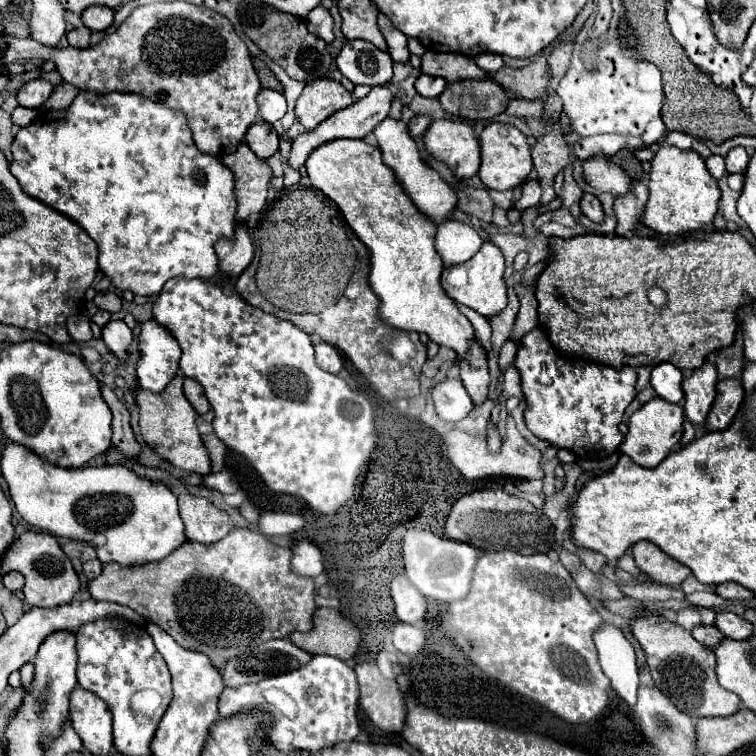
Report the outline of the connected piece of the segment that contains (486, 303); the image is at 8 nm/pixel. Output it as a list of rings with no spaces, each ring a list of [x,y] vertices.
[[[485,242],[471,260],[443,272],[441,284],[453,300],[473,308],[485,318],[491,318],[507,306],[507,286],[503,282],[503,270],[505,270],[505,260],[501,250],[493,242]]]

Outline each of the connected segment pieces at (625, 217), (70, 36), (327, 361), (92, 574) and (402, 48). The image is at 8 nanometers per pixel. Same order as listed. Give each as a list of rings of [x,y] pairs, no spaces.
[[[633,180],[631,192],[627,192],[625,196],[615,198],[613,210],[615,210],[615,216],[619,220],[617,234],[627,234],[631,228],[639,226],[639,216],[643,214],[647,196],[649,196],[647,186],[639,180]]]
[[[85,26],[67,32],[67,42],[73,48],[87,48],[89,46],[89,38],[91,38],[91,30],[85,28]]]
[[[325,342],[315,344],[315,360],[317,360],[319,368],[323,368],[331,374],[339,374],[339,370],[343,368],[343,358],[341,358],[339,350]]]
[[[95,558],[95,560],[89,560],[89,562],[83,562],[83,574],[89,578],[89,580],[93,580],[93,578],[97,578],[99,574],[101,574],[101,568],[103,568],[103,564]]]
[[[379,14],[379,28],[387,40],[389,46],[389,54],[393,58],[393,62],[409,62],[409,50],[407,50],[407,36],[403,32],[399,32],[391,20],[385,14]]]

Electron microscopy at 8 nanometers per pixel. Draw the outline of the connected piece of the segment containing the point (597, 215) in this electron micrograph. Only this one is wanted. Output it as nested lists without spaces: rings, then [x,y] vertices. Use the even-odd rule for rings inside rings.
[[[583,194],[581,196],[581,212],[591,220],[591,222],[603,222],[605,212],[601,202],[593,194]]]

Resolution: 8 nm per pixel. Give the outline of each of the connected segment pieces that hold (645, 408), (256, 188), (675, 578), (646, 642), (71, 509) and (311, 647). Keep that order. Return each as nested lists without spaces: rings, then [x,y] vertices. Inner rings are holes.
[[[653,398],[647,404],[643,404],[629,420],[629,432],[623,438],[623,444],[619,446],[619,450],[623,454],[627,454],[633,462],[645,466],[645,468],[655,468],[661,460],[665,460],[673,446],[681,440],[683,434],[683,408],[677,404],[671,404],[663,398]]]
[[[245,142],[233,154],[223,156],[221,162],[235,174],[237,220],[243,222],[251,214],[261,212],[265,208],[269,182],[273,178],[271,166],[257,158]]]
[[[641,540],[633,546],[633,556],[637,566],[661,584],[681,584],[691,574],[685,564],[673,560],[657,544],[647,540]]]
[[[639,616],[631,620],[633,634],[647,654],[647,664],[655,686],[671,698],[671,702],[691,718],[701,716],[733,716],[741,710],[741,700],[737,694],[719,686],[715,676],[715,652],[701,642],[697,642],[687,630],[665,620],[663,616]]]
[[[7,442],[1,472],[11,500],[27,524],[95,546],[97,558],[103,564],[117,562],[121,566],[135,566],[157,562],[187,540],[177,510],[177,496],[167,486],[141,478],[119,464],[65,470],[51,466],[25,446]],[[103,486],[123,486],[123,506],[119,506],[119,512],[117,502],[101,494],[105,490]]]
[[[317,608],[313,614],[313,630],[293,632],[289,640],[313,656],[331,654],[339,660],[349,660],[357,652],[361,634],[351,620],[341,616],[339,610]]]

